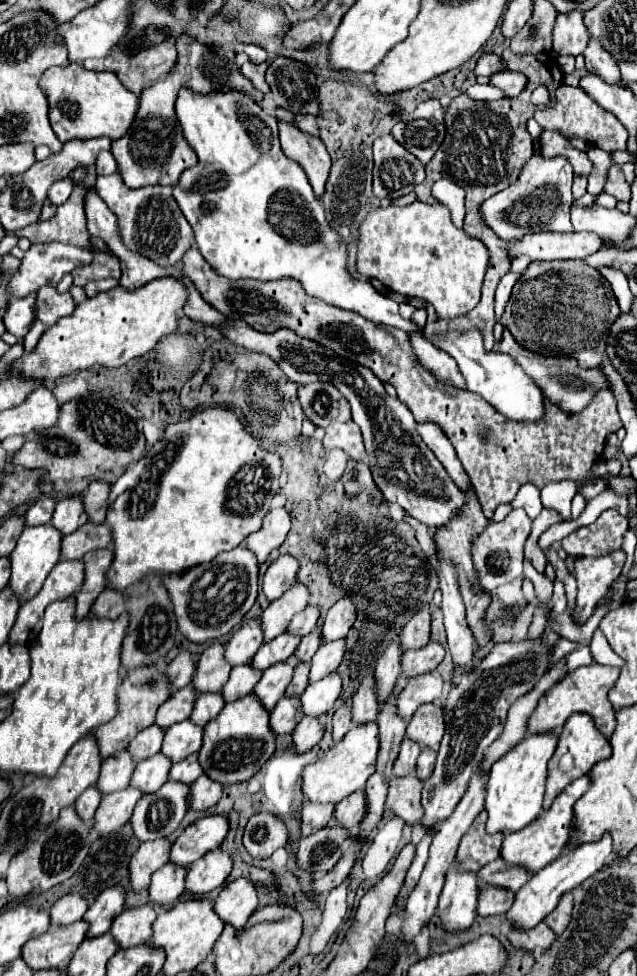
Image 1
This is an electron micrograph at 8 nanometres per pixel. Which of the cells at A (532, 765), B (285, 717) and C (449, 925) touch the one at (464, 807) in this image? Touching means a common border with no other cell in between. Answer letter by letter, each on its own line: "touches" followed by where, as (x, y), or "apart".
A: touches (485, 788)
B: apart
C: touches (442, 888)

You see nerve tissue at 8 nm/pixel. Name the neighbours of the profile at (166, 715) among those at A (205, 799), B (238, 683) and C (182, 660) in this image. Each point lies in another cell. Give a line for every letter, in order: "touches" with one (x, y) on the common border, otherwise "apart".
A: apart
B: apart
C: touches (182, 687)

